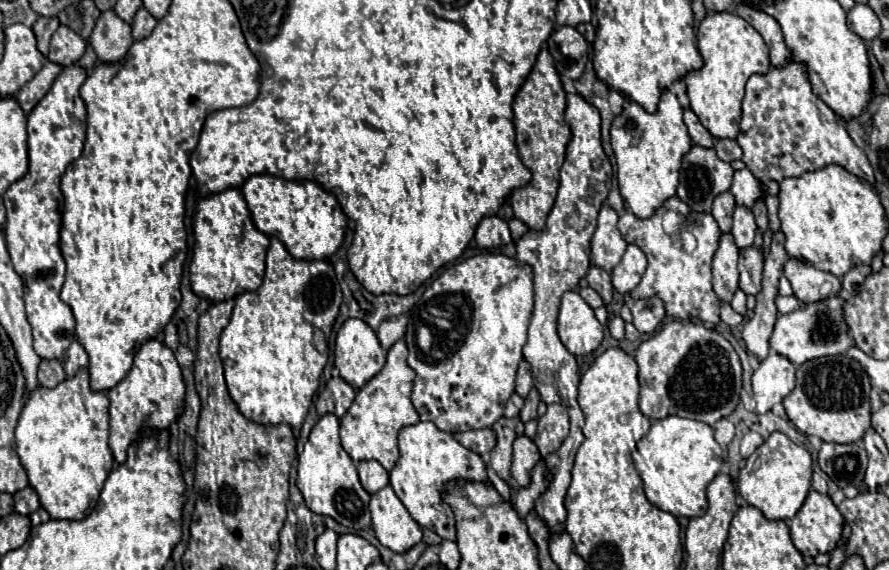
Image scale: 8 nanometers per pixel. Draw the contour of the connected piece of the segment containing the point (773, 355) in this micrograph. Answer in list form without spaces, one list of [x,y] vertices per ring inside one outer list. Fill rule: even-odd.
[[[773,350],[769,352],[753,374],[753,398],[757,402],[757,414],[765,414],[773,408],[773,404],[783,402],[783,398],[795,388],[795,370],[795,364],[785,356]]]

